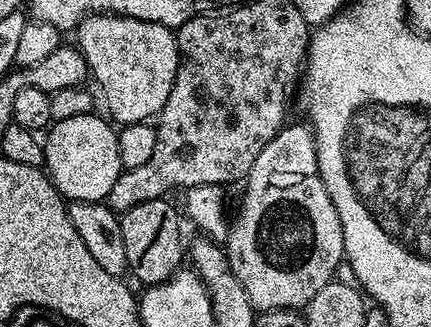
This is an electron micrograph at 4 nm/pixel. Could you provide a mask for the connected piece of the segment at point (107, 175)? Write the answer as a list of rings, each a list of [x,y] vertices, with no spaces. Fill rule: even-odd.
[[[98,114],[54,121],[43,138],[43,169],[54,188],[69,202],[105,202],[123,169],[118,131],[108,117],[100,118]]]

